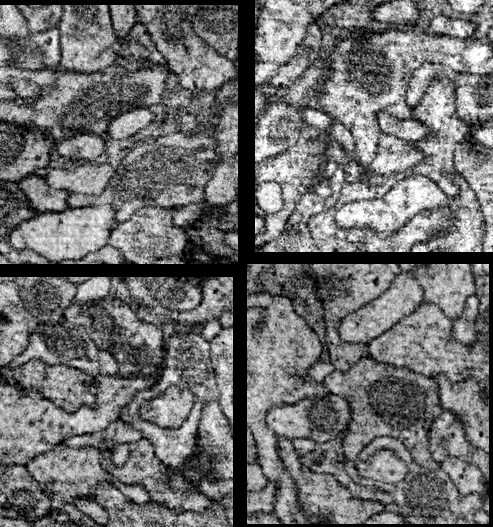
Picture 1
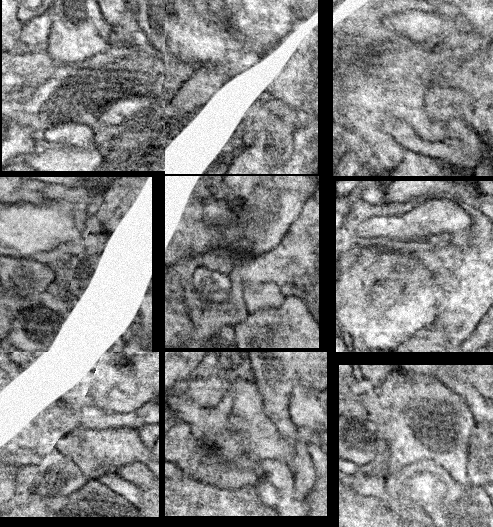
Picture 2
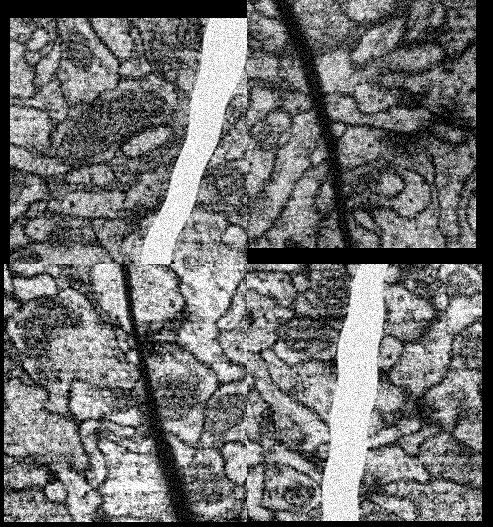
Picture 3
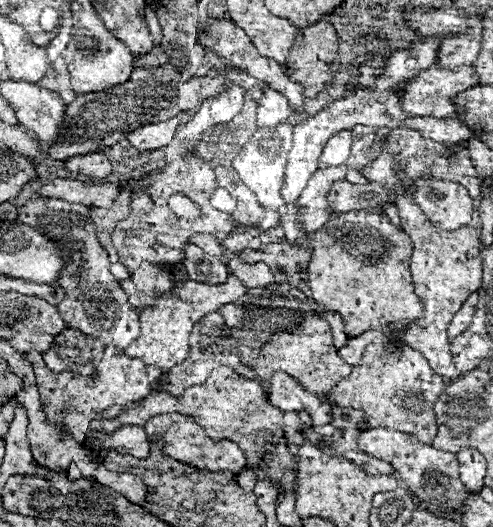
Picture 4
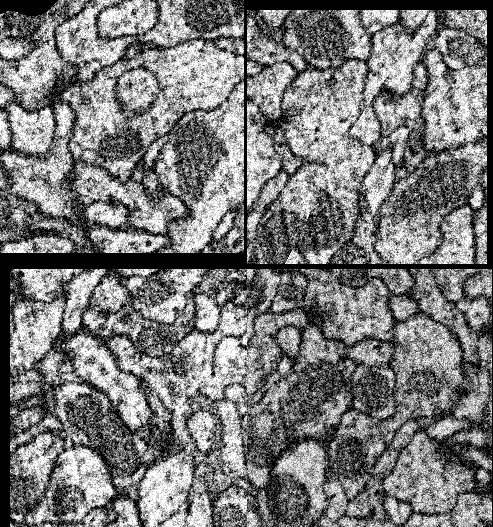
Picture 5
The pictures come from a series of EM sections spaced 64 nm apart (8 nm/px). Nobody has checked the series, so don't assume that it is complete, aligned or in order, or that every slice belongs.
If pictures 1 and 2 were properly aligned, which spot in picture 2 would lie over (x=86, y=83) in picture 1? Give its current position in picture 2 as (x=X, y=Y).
(x=74, y=70)

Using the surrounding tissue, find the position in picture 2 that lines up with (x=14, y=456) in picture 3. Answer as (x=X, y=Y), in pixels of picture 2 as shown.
(x=229, y=451)

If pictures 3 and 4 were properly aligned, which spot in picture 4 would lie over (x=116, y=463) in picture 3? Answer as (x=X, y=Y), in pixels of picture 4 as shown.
(x=308, y=462)

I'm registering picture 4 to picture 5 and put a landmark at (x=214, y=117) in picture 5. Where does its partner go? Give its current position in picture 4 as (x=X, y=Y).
(x=401, y=273)

